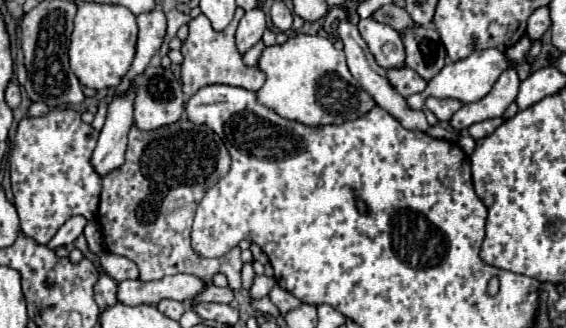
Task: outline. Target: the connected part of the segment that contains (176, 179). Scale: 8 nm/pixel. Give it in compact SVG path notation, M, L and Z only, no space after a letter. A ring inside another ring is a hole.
M180 119L174 125L166 125L156 131L140 131L132 125L128 133L126 163L102 181L98 223L102 227L106 249L134 261L140 269L142 281L188 273L212 283L216 273L224 273L230 289L240 291L240 247L234 247L222 257L206 259L200 257L190 243L192 219L198 203L216 179L222 179L228 173L228 169L228 151L222 139L206 125L196 125L190 119ZM158 177L164 179L164 189L158 183Z

